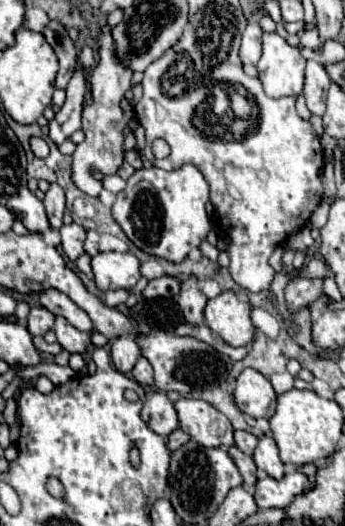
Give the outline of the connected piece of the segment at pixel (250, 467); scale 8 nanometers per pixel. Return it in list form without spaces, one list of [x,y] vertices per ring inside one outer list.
[[[232,447],[232,449],[228,449],[230,451],[230,455],[234,457],[234,463],[238,465],[238,469],[240,469],[240,473],[242,473],[242,477],[244,477],[244,485],[246,487],[254,487],[254,483],[256,483],[256,465],[254,465],[254,461],[252,461],[252,457],[248,457],[248,455],[244,455],[238,447]]]

